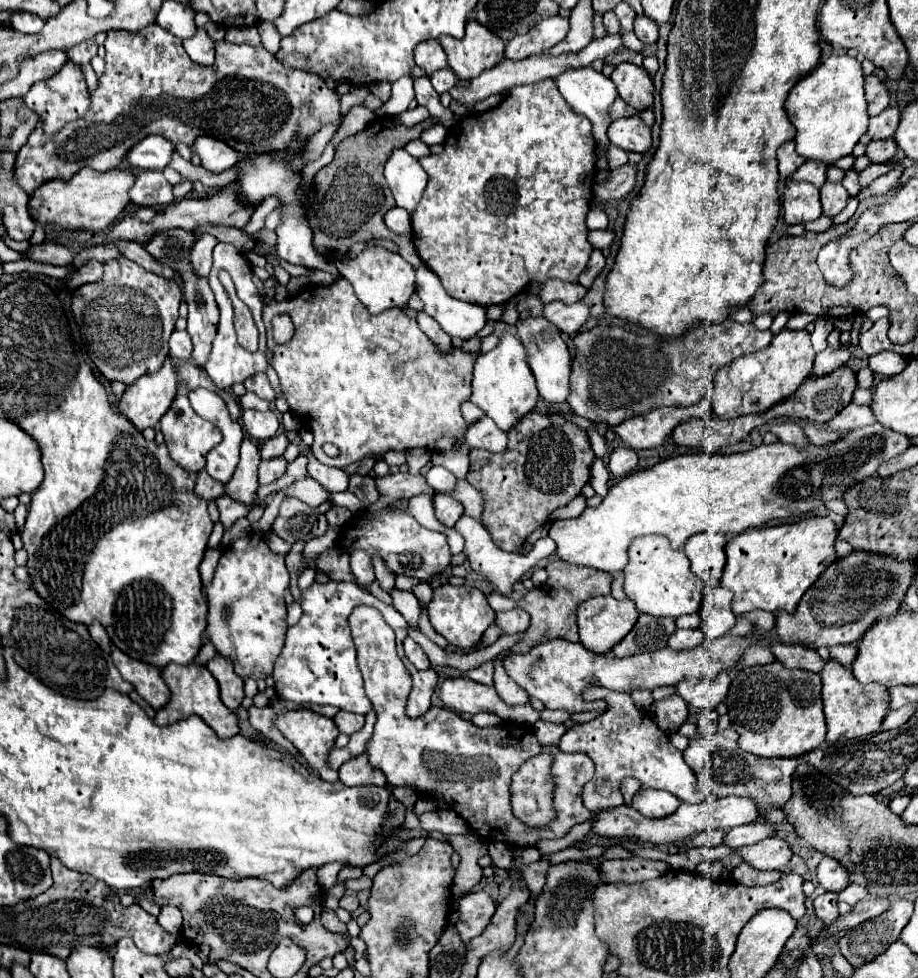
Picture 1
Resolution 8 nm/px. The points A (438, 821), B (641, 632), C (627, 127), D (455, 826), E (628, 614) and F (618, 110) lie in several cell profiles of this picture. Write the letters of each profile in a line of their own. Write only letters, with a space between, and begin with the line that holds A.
A D
B
C
E
F

